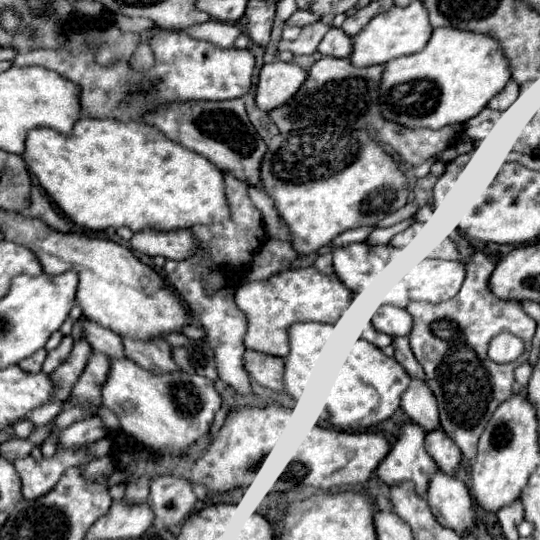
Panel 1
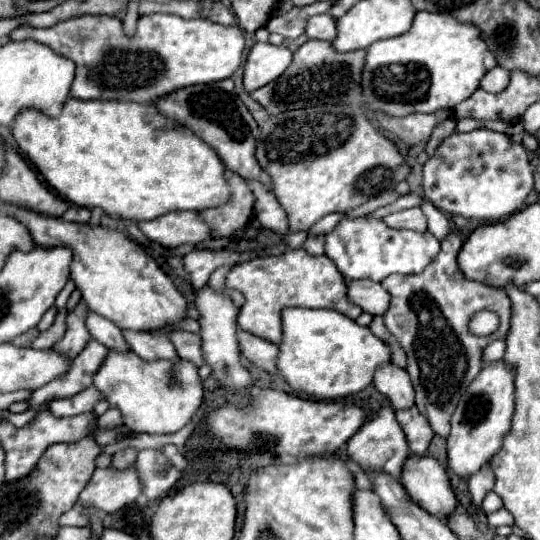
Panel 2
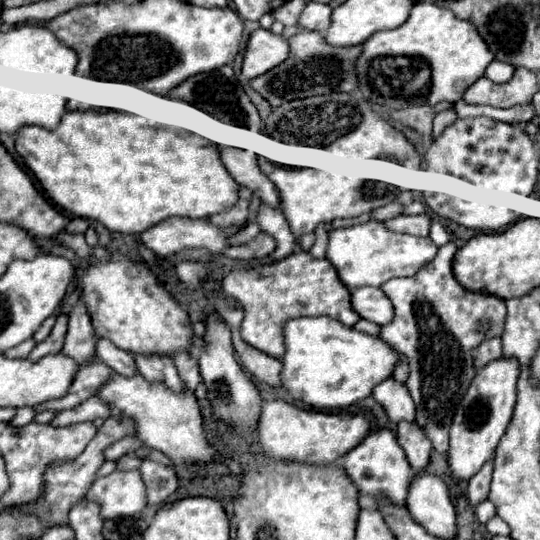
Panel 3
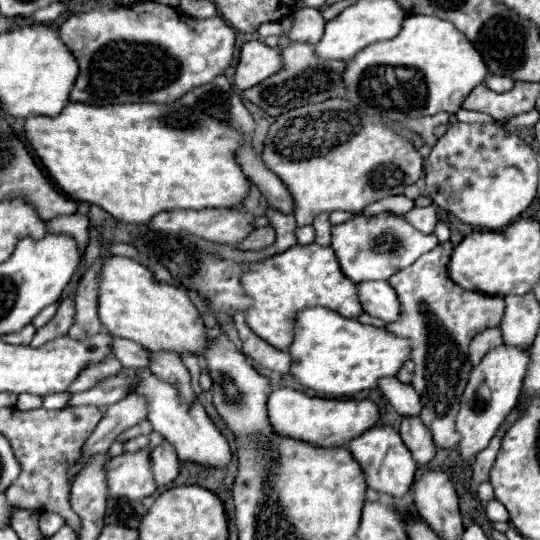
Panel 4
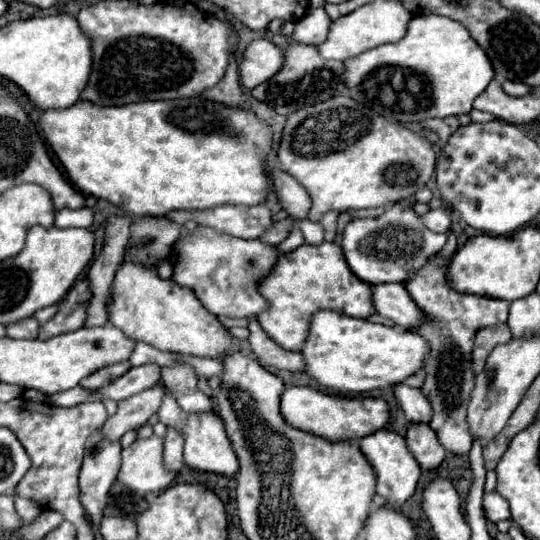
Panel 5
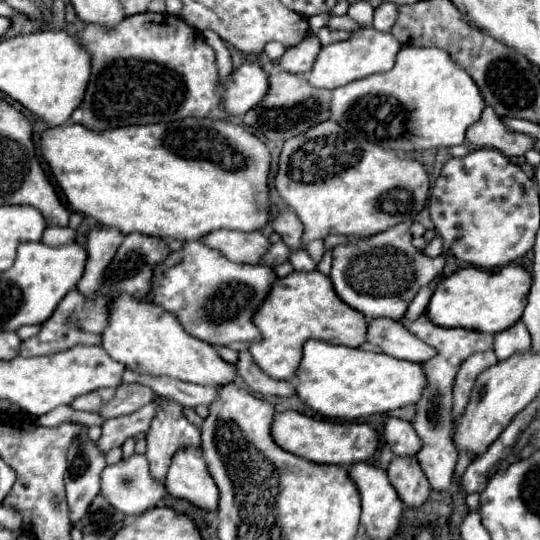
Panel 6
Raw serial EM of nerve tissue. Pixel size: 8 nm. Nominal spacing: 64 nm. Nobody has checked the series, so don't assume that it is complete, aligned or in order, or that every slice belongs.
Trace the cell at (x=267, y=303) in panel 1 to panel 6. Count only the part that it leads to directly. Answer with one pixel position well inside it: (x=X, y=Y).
(x=302, y=306)

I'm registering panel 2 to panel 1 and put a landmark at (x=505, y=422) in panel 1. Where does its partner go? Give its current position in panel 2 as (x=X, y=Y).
(x=479, y=397)

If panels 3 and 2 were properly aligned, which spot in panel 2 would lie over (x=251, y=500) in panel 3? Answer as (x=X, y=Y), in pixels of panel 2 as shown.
(x=254, y=487)

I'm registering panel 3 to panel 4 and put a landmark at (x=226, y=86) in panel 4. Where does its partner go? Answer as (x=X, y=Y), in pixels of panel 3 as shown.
(x=228, y=74)

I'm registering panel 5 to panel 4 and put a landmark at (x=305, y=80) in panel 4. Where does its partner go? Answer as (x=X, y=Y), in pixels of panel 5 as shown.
(x=315, y=79)

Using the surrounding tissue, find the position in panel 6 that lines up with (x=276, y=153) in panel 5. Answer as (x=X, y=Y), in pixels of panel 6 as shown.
(x=267, y=178)

